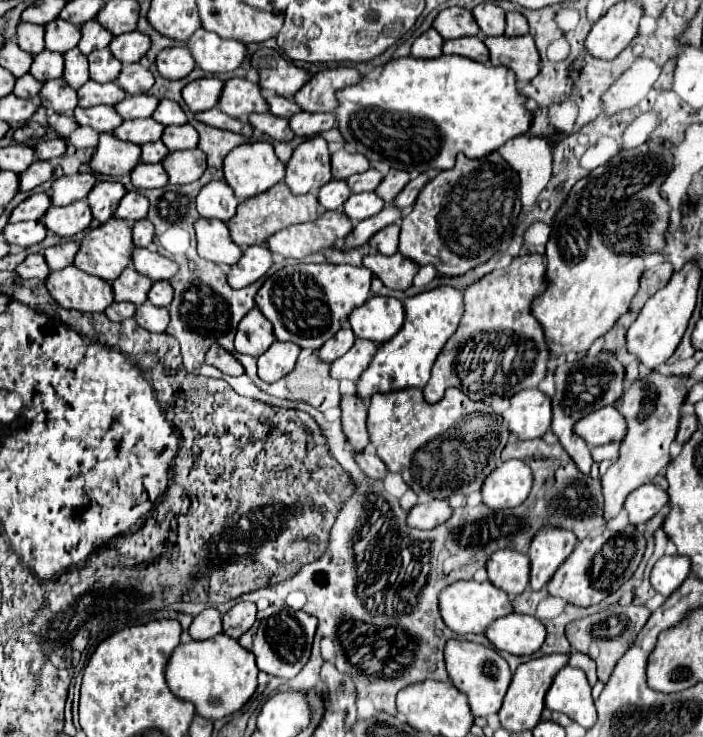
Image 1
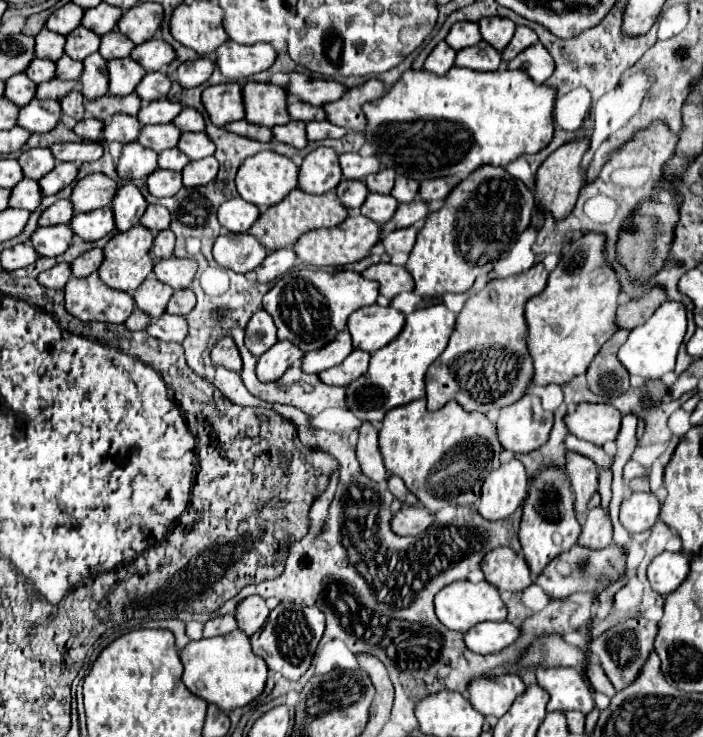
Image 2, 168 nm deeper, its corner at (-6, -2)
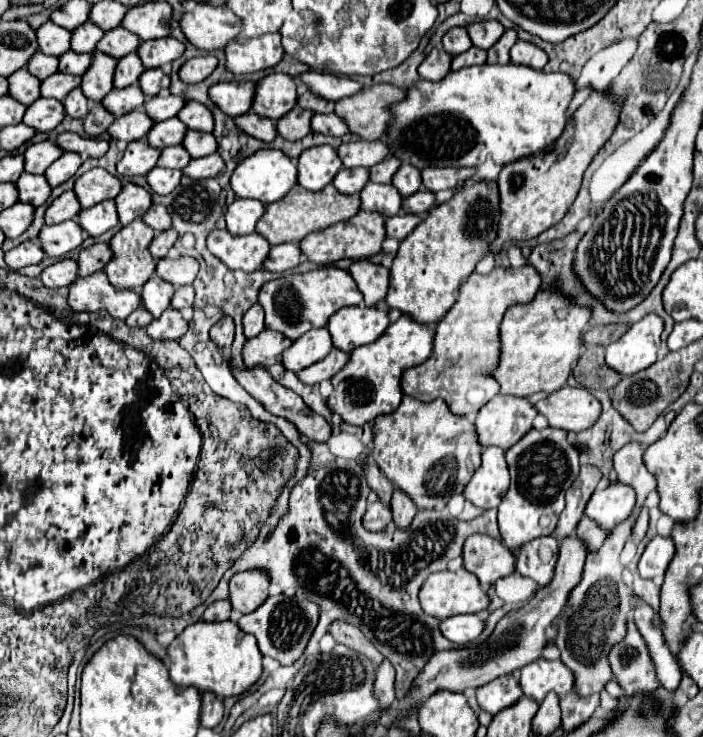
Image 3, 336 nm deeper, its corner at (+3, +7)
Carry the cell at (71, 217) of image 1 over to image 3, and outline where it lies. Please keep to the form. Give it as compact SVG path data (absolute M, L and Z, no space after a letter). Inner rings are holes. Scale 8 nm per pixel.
M103 201L103 203L97 203L95 207L81 209L77 215L77 223L91 237L105 233L107 229L111 229L119 223L117 211L115 211L115 201Z

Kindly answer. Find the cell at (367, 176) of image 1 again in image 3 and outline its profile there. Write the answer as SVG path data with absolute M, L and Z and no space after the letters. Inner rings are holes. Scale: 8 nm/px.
M389 157L387 161L381 161L369 169L369 179L373 183L391 183L397 169L399 169L399 159Z

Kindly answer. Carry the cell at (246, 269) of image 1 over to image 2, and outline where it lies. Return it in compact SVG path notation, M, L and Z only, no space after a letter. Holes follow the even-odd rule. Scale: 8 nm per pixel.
M282 248L266 256L266 260L256 268L258 282L272 282L296 266L296 252L292 248Z

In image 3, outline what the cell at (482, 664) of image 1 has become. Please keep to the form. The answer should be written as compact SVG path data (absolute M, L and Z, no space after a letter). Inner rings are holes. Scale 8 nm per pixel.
M515 675L497 677L495 681L479 687L475 691L475 697L477 697L477 703L481 705L481 709L491 715L513 705L521 695L523 695L523 691L521 691L519 679Z

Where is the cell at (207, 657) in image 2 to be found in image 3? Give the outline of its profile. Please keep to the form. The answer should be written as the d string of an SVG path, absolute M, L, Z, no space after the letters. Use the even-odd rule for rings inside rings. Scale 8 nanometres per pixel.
M197 621L179 633L167 647L169 677L175 685L211 691L217 697L235 697L261 677L261 653L253 635L243 633L235 621Z

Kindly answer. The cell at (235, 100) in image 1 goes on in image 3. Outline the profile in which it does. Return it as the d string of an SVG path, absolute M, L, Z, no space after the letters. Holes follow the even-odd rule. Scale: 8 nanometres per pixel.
M271 73L257 81L251 109L261 117L277 121L295 107L295 99L297 93L293 77L285 73Z

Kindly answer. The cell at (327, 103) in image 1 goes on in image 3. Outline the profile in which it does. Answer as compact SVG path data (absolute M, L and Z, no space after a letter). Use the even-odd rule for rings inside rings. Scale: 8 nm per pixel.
M377 83L361 89L357 95L343 97L335 103L335 113L347 123L349 131L361 139L375 141L387 129L391 121L389 105L401 99L405 93L395 85Z

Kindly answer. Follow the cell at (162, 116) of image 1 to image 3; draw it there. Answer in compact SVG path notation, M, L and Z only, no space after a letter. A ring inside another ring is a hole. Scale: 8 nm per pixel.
M187 101L187 103L183 105L183 109L177 113L177 117L179 117L189 129L197 129L197 131L211 133L213 117L211 117L209 109L207 109L203 103Z

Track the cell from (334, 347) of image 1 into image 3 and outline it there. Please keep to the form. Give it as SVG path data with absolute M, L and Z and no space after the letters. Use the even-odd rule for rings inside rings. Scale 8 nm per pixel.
M325 327L315 329L303 335L301 339L293 341L293 345L283 353L283 365L297 373L299 369L305 369L321 361L325 355L329 355L331 349L333 349L331 333Z

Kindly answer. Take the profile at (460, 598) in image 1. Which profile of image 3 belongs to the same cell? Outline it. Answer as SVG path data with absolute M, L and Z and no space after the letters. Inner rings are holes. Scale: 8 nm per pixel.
M467 569L431 573L419 591L419 601L421 601L423 611L431 617L437 617L439 621L453 617L453 615L485 611L485 609L489 609L489 603L491 603L489 595L479 587L479 579L475 575L471 575Z

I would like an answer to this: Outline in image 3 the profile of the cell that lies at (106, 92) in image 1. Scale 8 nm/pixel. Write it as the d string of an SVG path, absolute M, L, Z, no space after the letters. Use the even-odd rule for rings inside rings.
M131 85L131 87L123 87L123 89L113 89L109 95L105 95L101 99L101 105L115 117L129 113L137 107L141 107L145 101L143 91L139 89L139 85Z

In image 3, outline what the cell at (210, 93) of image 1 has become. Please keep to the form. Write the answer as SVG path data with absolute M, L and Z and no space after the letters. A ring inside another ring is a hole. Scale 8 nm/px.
M229 81L209 87L211 101L229 117L243 115L251 107L255 83L253 81Z

